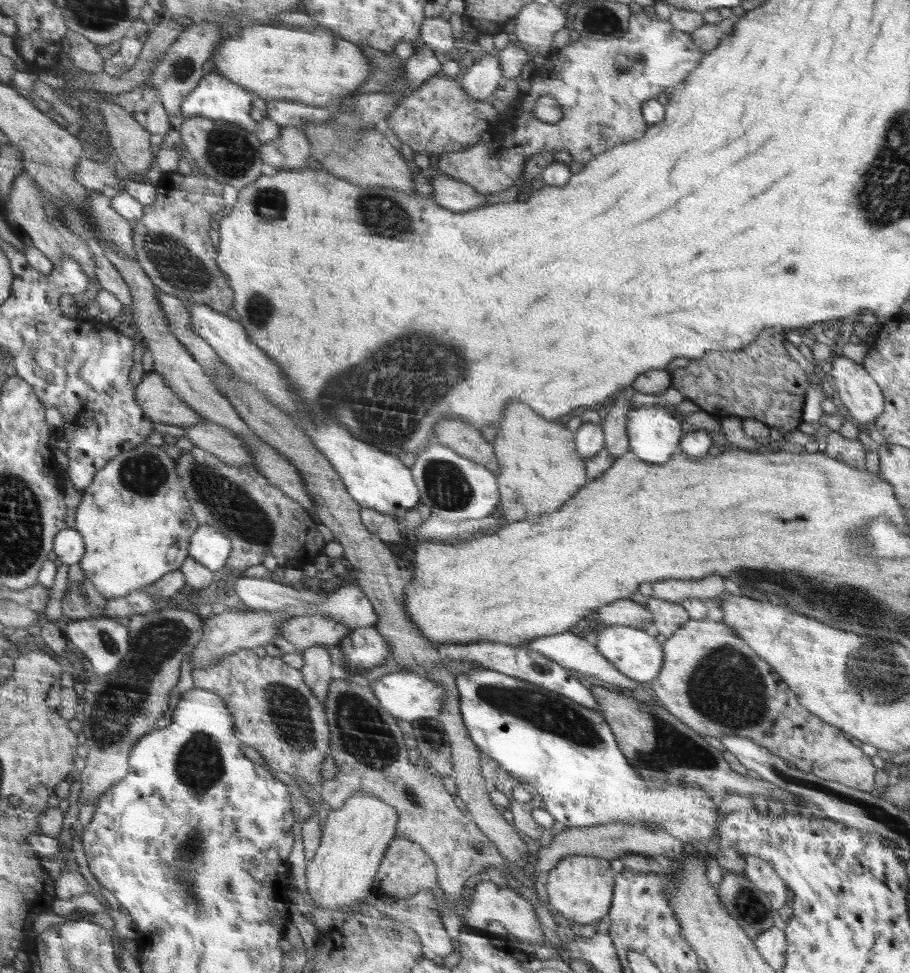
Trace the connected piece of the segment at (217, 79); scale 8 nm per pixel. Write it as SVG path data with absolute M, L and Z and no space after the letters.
M214 70L202 79L200 86L196 87L196 91L184 102L181 114L186 119L202 115L214 120L229 120L238 123L242 128L255 133L262 144L278 138L282 131L282 126L272 120L267 112L266 100L232 82L232 79L222 72Z

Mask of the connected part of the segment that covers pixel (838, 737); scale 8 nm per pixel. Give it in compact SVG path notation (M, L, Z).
M707 618L702 620L690 619L685 622L671 637L667 637L666 642L663 645L664 666L663 670L656 675L656 679L648 683L648 689L651 691L651 698L660 702L668 712L671 712L674 716L679 717L684 724L687 724L690 728L695 729L697 733L708 736L742 736L744 738L750 738L756 744L760 744L780 756L788 762L792 762L796 768L800 770L814 774L824 780L833 780L848 786L849 788L856 788L864 792L870 792L874 790L874 774L876 774L876 768L870 764L870 758L866 754L862 754L860 748L854 746L854 742L850 742L848 738L844 738L844 731L836 728L835 725L828 724L827 721L820 720L819 716L812 713L809 709L804 707L803 700L798 694L783 680L783 677L779 675L766 660L763 660L755 650L731 627L723 621L713 621Z

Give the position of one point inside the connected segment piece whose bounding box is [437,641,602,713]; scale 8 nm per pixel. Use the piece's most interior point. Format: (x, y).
(521, 662)

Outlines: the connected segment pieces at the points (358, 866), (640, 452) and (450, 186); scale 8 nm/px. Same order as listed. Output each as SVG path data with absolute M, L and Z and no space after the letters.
M357 793L342 807L323 813L322 836L315 855L306 865L306 890L315 906L324 912L342 912L371 895L371 884L390 841L397 836L399 812L394 805L367 793Z
M654 405L630 409L626 413L626 426L629 452L635 453L640 460L645 460L646 463L666 462L678 450L682 428L680 428L680 422L670 414L670 408Z
M429 173L428 178L434 188L431 198L442 208L464 212L488 203L486 195L476 191L471 184L464 181L439 173Z

